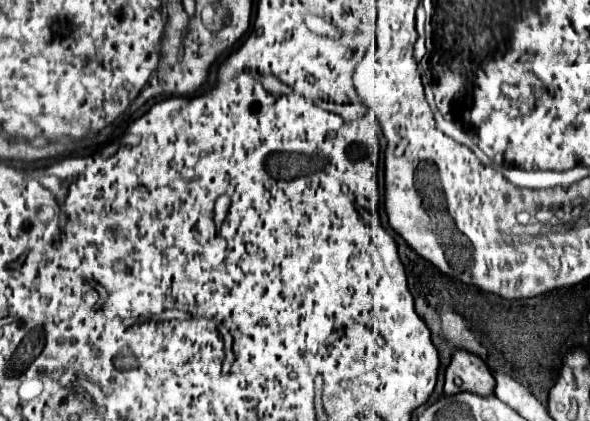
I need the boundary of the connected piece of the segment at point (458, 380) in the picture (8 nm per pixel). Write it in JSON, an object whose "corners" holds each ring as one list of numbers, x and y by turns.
{"corners":[[463,348,455,350,445,370,445,392,457,394,461,390,475,392,481,396,493,394,493,376,487,364,477,354]]}

